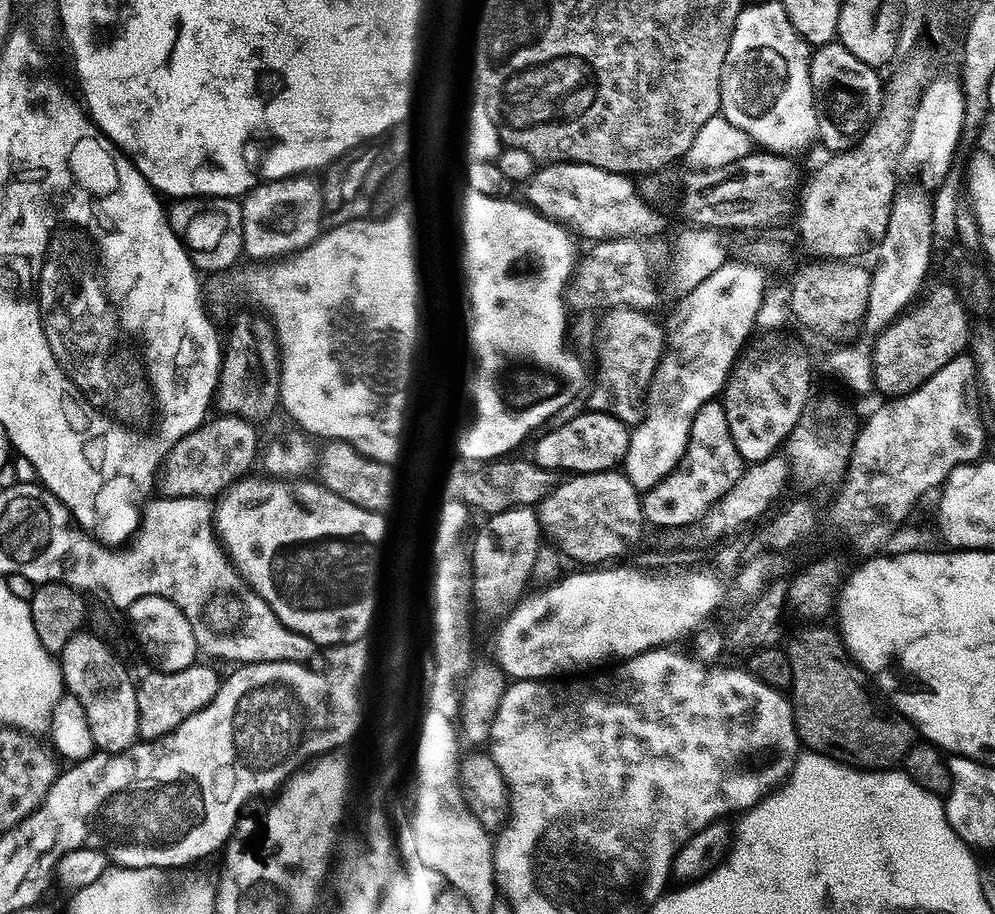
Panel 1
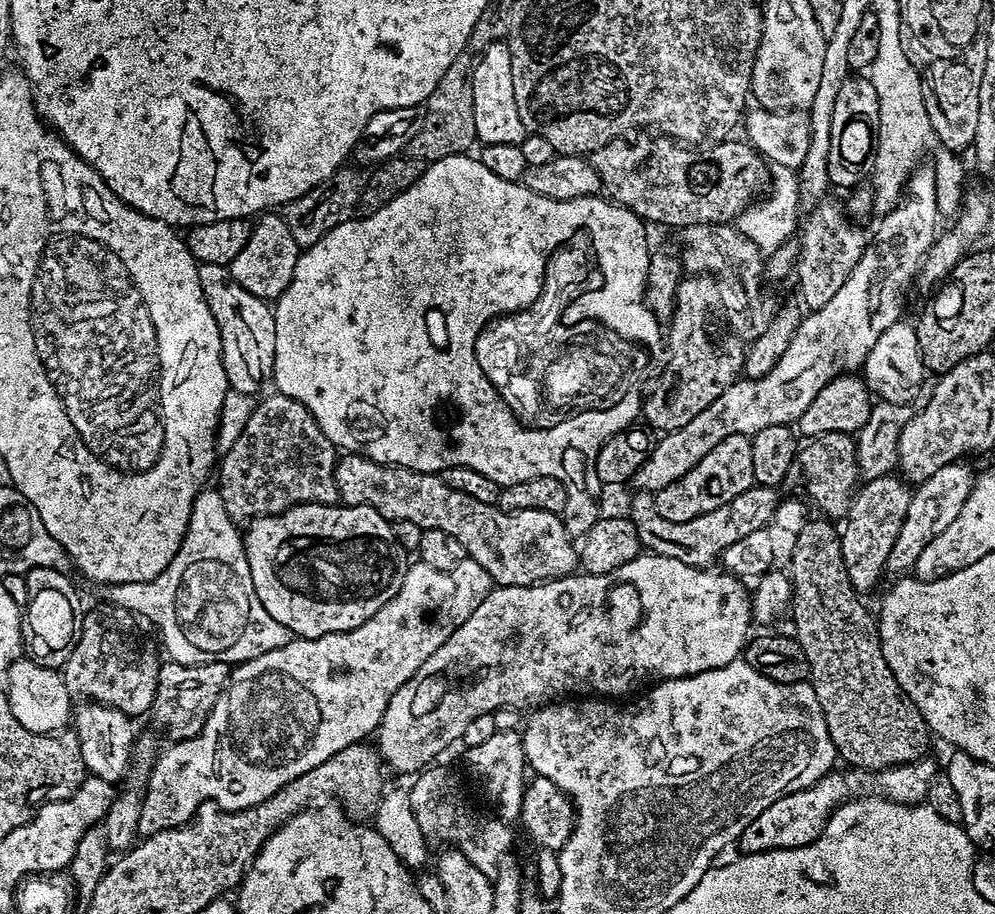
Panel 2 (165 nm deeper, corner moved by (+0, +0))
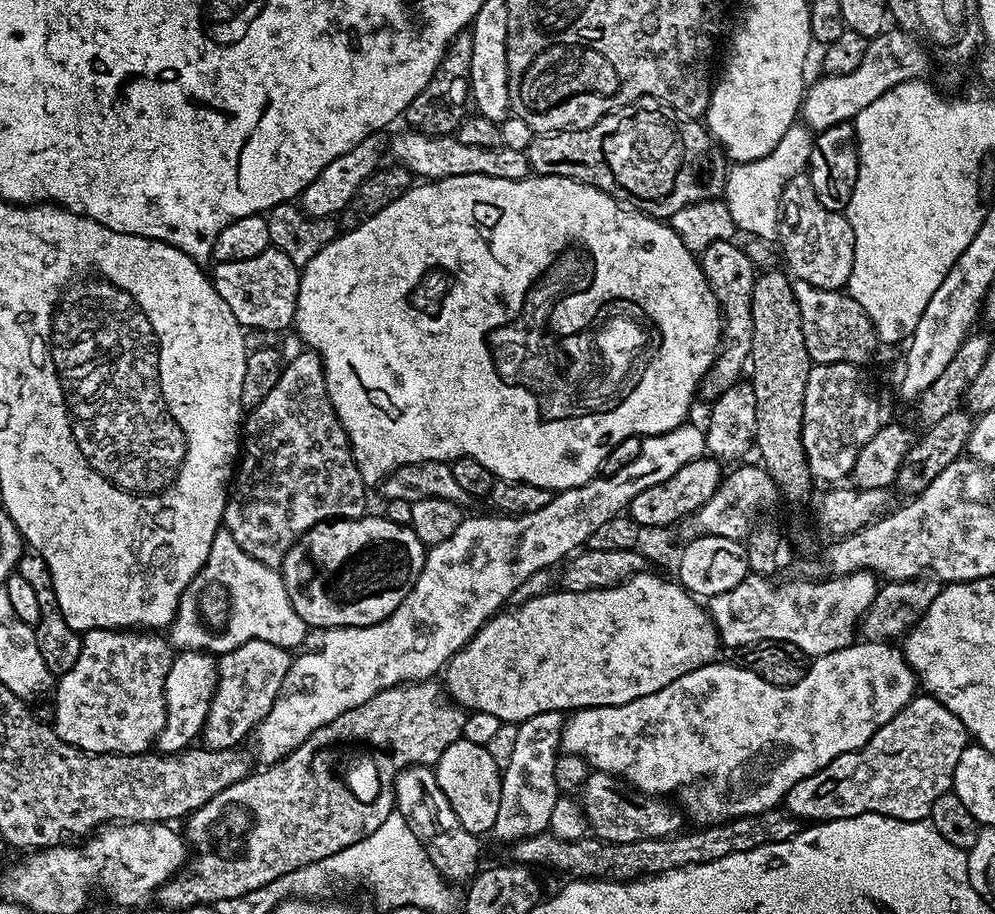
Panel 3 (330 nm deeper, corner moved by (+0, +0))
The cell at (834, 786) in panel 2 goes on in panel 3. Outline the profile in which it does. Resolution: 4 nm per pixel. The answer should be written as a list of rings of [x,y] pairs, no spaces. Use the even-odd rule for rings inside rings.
[[[916,694],[870,742],[802,778],[788,789],[782,804],[800,822],[854,818],[871,812],[899,820],[928,820],[934,798],[951,785],[954,766],[969,746],[969,734],[957,716],[933,696]]]

